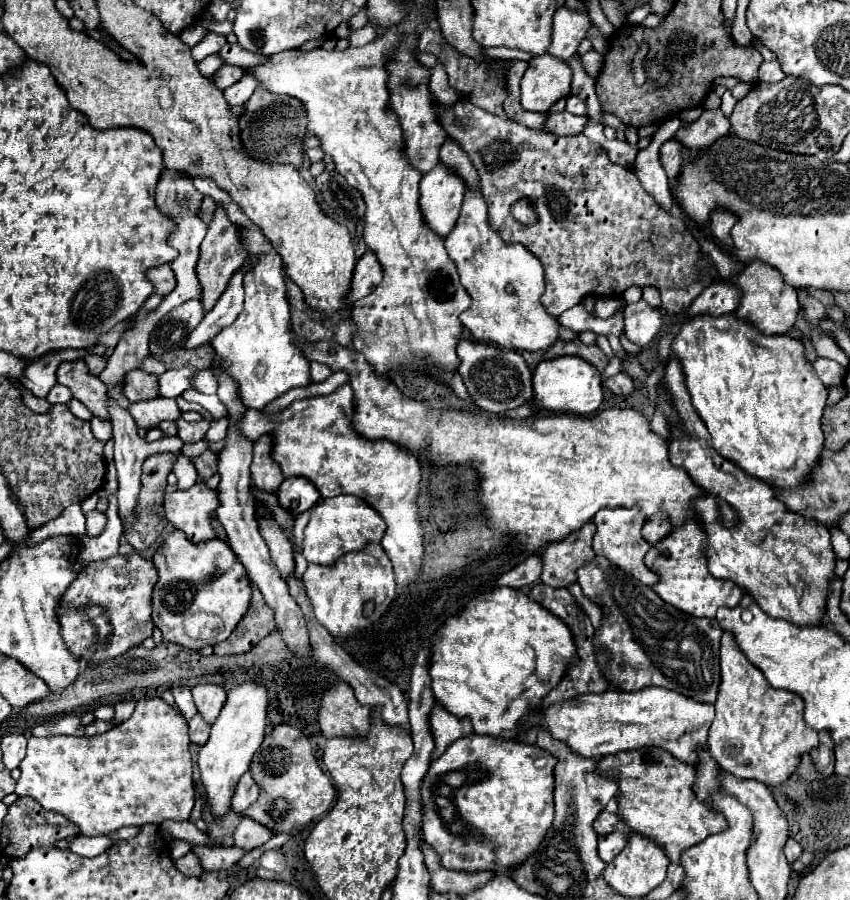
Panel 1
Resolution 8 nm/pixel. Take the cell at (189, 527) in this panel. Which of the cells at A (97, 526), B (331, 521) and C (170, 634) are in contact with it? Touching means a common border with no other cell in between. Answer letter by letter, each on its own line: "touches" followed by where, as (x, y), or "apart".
A: apart
B: apart
C: touches (191, 540)

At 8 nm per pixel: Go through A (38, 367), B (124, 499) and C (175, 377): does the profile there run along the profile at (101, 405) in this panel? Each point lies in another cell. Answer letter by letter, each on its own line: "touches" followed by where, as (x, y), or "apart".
A: touches (60, 364)
B: touches (108, 409)
C: apart

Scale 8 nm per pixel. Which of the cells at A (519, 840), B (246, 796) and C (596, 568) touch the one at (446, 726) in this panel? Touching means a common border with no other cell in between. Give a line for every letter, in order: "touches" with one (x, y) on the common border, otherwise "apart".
A: touches (451, 744)
B: apart
C: apart

